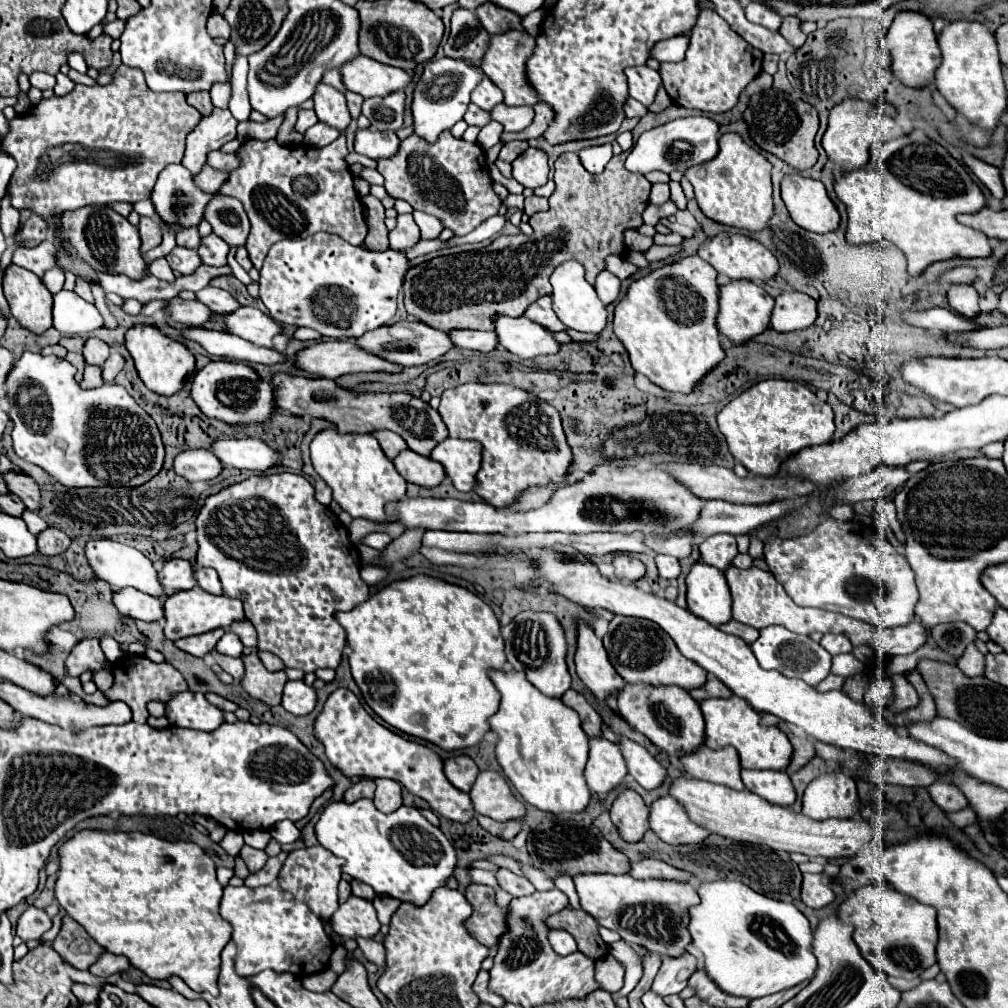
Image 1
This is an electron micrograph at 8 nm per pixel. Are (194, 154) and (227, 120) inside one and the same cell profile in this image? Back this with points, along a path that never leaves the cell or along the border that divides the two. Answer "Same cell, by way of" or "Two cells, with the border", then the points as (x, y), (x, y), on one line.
Same cell, by way of (206, 134)

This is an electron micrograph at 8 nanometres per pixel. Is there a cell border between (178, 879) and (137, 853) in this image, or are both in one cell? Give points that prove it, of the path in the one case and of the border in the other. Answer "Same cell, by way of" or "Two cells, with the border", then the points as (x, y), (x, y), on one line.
Same cell, by way of (149, 877)

